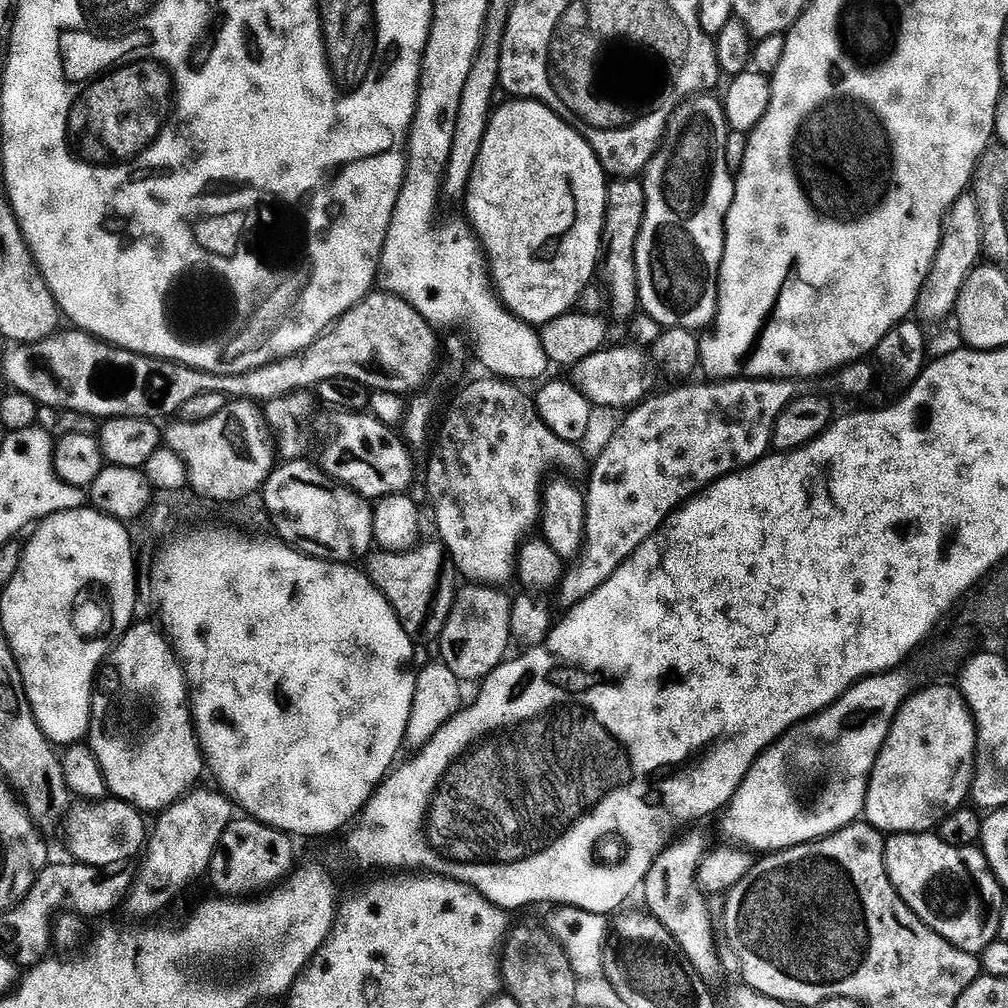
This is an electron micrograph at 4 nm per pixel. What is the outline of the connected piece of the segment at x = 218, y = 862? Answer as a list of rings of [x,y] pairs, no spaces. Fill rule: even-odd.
[[[251,818],[233,819],[231,826],[222,834],[212,859],[210,877],[220,891],[217,893],[224,898],[252,898],[255,892],[264,894],[283,885],[298,864],[292,843],[294,840],[289,833],[280,832],[268,824]]]

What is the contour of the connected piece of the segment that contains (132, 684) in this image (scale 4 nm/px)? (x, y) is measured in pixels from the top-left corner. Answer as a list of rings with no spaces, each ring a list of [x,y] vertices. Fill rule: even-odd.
[[[133,623],[132,627],[114,645],[112,651],[108,653],[108,659],[104,661],[98,673],[99,680],[94,688],[94,715],[90,729],[90,745],[100,764],[101,772],[107,784],[107,791],[115,799],[124,800],[126,803],[132,804],[136,809],[143,810],[148,814],[149,812],[152,812],[151,814],[159,813],[188,795],[201,783],[200,775],[205,775],[206,772],[204,755],[200,753],[200,744],[196,740],[196,728],[192,725],[190,689],[188,680],[184,677],[184,665],[181,664],[180,659],[173,652],[172,645],[168,642],[168,637],[164,635],[163,631],[155,623],[152,624]]]

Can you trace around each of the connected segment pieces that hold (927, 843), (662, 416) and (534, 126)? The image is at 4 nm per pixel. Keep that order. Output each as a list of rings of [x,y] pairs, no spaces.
[[[902,832],[887,837],[884,845],[886,870],[898,894],[908,904],[914,914],[926,926],[930,926],[942,938],[946,938],[955,948],[973,954],[983,954],[1001,935],[1000,919],[1004,916],[1005,889],[1000,887],[996,875],[990,870],[988,859],[979,847],[959,848],[940,840],[939,835],[927,832]]]
[[[741,378],[738,380],[724,380],[721,382],[703,382],[704,384],[688,384],[685,388],[678,388],[674,392],[668,392],[665,396],[656,396],[645,399],[638,407],[633,409],[632,415],[628,421],[623,421],[622,427],[610,442],[608,448],[603,449],[599,453],[600,456],[596,460],[596,466],[602,470],[598,476],[602,480],[606,480],[607,488],[592,488],[586,492],[585,510],[585,527],[582,533],[584,558],[580,562],[578,572],[569,571],[563,577],[560,591],[565,600],[565,605],[571,606],[578,604],[584,600],[594,590],[598,590],[602,585],[616,573],[619,568],[634,554],[634,550],[638,550],[638,546],[642,546],[642,542],[646,542],[654,533],[659,532],[665,527],[666,521],[671,517],[677,508],[683,505],[684,501],[692,499],[693,496],[705,491],[709,484],[715,480],[720,480],[723,476],[731,476],[734,472],[739,472],[742,468],[749,468],[751,464],[756,464],[759,460],[769,455],[772,448],[772,435],[774,434],[774,426],[778,422],[778,418],[782,414],[784,407],[795,400],[798,395],[797,385],[790,380],[749,380]]]
[[[512,98],[507,101],[492,116],[488,129],[484,132],[484,141],[478,144],[475,171],[480,171],[480,176],[473,175],[469,179],[466,189],[468,196],[468,214],[471,225],[476,234],[482,239],[487,257],[490,259],[490,268],[494,273],[494,284],[498,294],[503,300],[509,312],[513,312],[525,324],[543,326],[552,319],[566,315],[577,307],[576,299],[584,292],[584,287],[592,280],[592,275],[597,275],[598,265],[602,260],[602,234],[604,233],[604,219],[608,213],[608,185],[609,177],[601,166],[599,158],[594,150],[584,141],[580,133],[574,131],[554,110],[550,110],[546,104],[539,100],[522,100]]]

